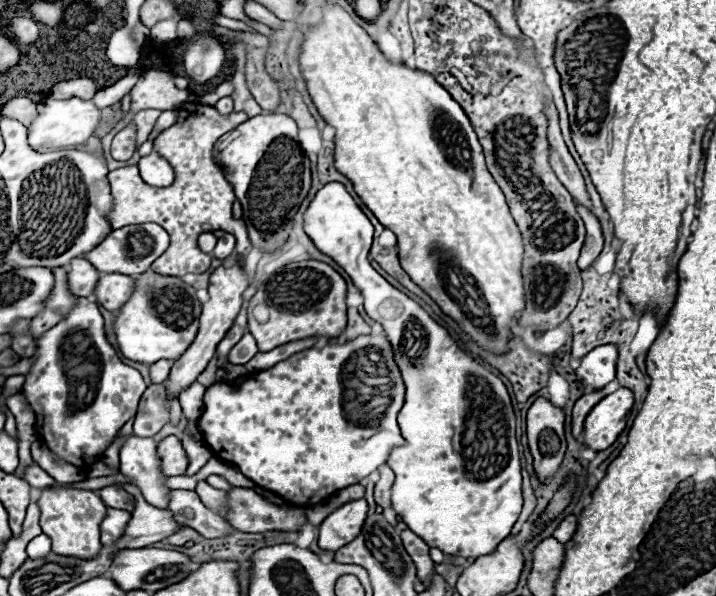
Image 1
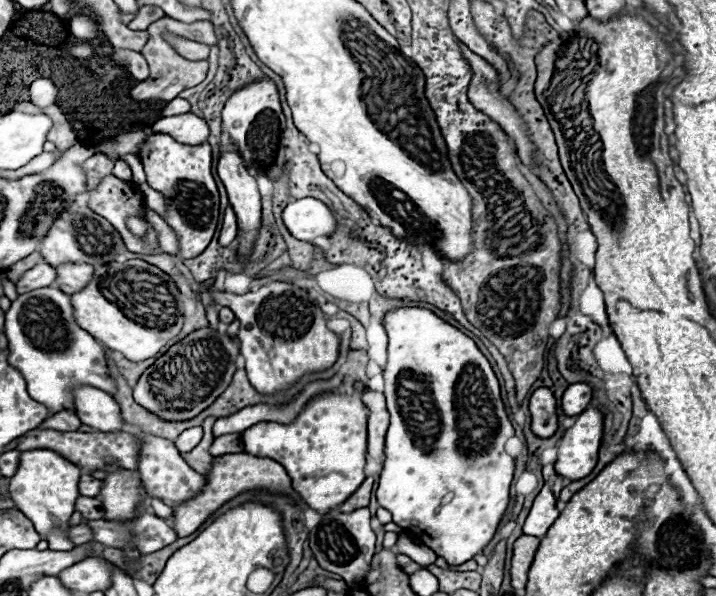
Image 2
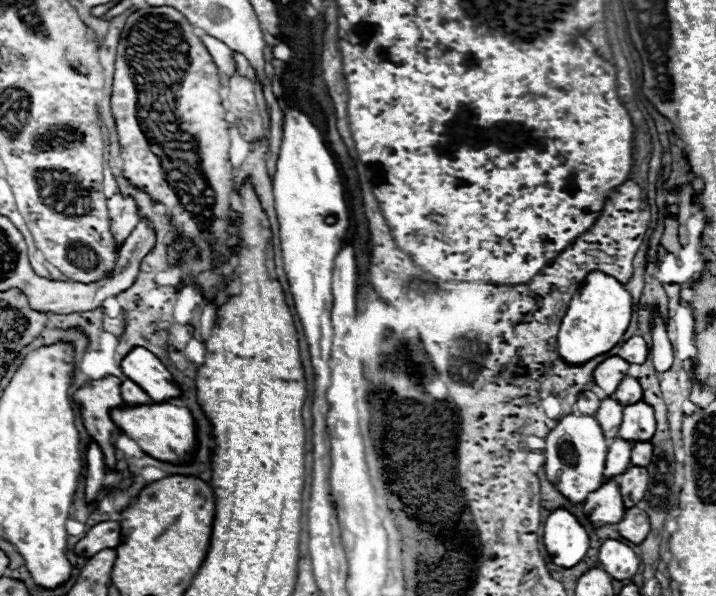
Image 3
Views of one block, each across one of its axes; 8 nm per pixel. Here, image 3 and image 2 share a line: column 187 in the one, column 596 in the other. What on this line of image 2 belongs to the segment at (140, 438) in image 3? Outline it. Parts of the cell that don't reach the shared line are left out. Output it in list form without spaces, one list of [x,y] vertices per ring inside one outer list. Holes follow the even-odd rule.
[[[598,408],[584,410],[576,424],[562,436],[558,448],[556,472],[568,480],[580,480],[592,472],[598,460],[598,448],[602,440],[604,418]]]

